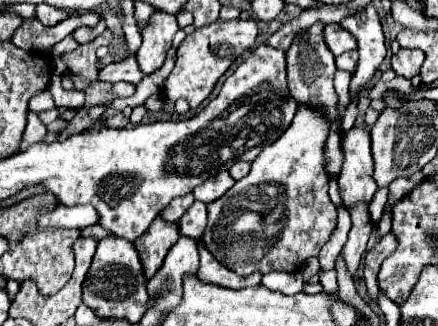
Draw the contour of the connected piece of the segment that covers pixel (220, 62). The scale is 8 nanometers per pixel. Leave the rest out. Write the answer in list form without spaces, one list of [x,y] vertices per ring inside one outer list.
[[[237,18],[229,22],[217,20],[213,24],[197,28],[193,34],[189,34],[181,42],[177,50],[177,66],[169,74],[163,94],[173,102],[179,98],[185,98],[191,108],[197,108],[211,94],[213,86],[225,74],[225,70],[233,64],[233,60],[241,56],[245,50],[253,48],[255,38],[257,38],[257,24],[251,18],[249,20]]]

